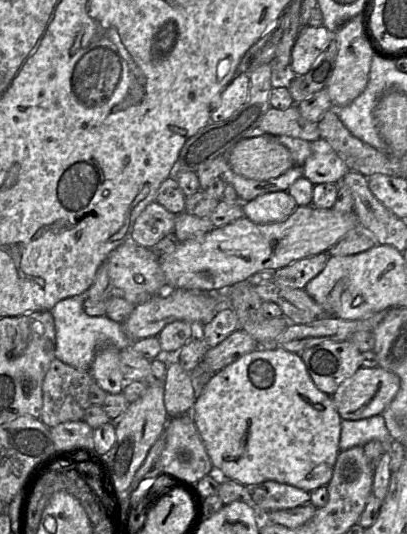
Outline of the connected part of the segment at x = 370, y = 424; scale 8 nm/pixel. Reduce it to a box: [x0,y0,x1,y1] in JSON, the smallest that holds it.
[339,415,391,451]

